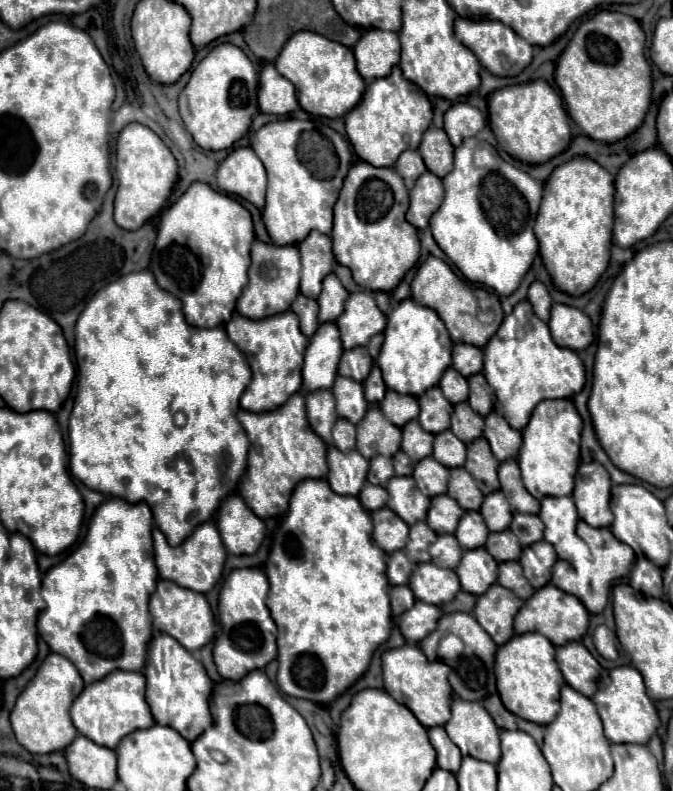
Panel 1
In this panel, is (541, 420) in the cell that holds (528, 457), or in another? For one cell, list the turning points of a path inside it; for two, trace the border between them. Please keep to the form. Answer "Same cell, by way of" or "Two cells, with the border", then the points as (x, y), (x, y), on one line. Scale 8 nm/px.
Same cell, by way of (541, 440)

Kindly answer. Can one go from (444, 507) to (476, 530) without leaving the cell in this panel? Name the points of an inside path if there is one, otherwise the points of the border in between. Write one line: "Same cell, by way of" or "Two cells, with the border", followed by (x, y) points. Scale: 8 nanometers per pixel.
Two cells, with the border (454, 534), (454, 531), (457, 529), (458, 523), (461, 521), (461, 518), (463, 517), (463, 514), (465, 514), (466, 511)

